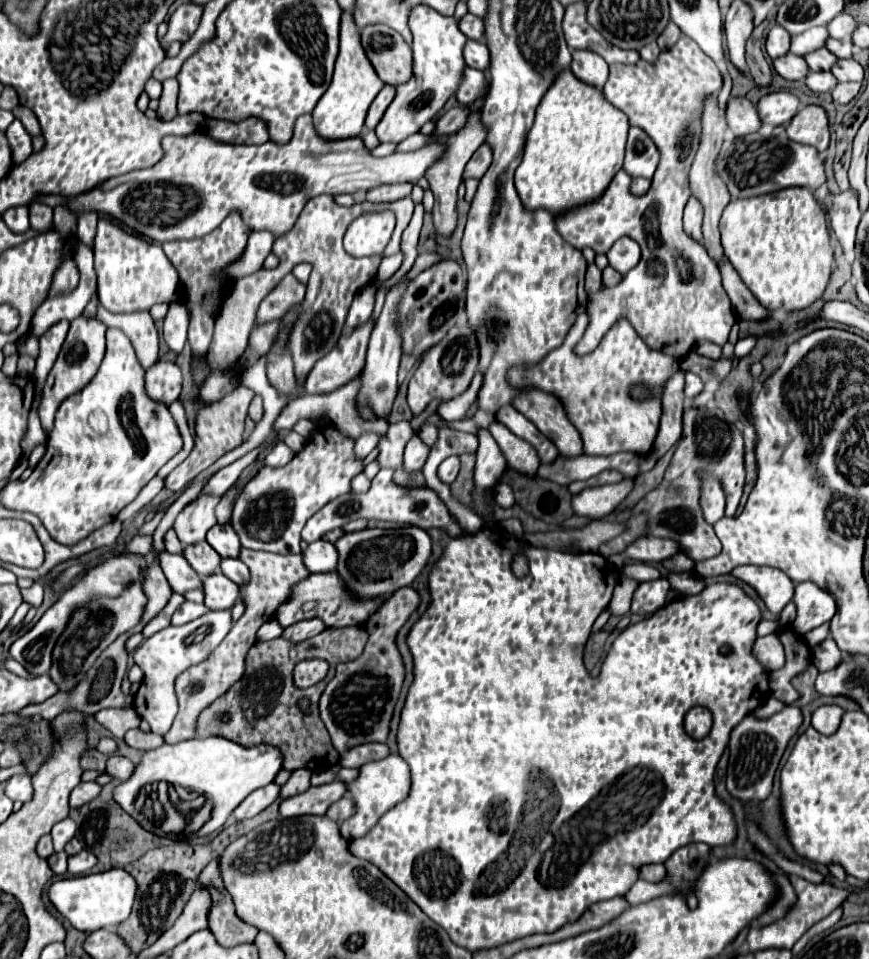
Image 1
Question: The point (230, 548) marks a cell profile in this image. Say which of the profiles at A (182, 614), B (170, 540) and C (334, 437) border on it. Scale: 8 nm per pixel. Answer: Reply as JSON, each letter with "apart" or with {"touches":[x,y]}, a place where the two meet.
{"A":"apart","B":"apart","C":{"touches":[237,534]}}

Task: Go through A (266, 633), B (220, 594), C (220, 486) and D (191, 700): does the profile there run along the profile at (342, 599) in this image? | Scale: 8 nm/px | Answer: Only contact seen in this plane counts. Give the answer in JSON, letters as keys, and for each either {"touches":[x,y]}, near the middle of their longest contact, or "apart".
{"A":{"touches":[279,623]},"B":"apart","C":"apart","D":{"touches":[290,595]}}

